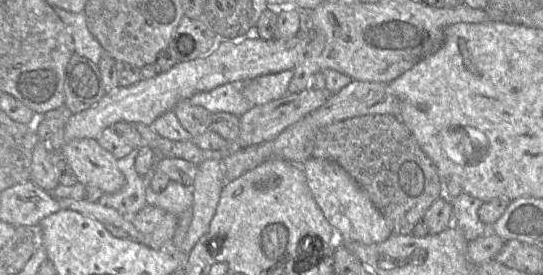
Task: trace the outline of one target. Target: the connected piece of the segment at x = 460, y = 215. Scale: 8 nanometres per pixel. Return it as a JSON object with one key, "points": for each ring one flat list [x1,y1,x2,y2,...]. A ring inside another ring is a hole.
{"points":[[465,192,449,199,452,207,452,224,458,227,469,242,489,234,489,226,482,223,478,217,478,209,484,203]]}

